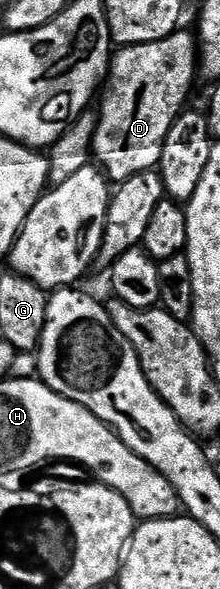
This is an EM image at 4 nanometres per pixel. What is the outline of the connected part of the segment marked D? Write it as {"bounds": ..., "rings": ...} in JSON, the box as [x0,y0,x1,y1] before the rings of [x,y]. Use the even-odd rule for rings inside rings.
{"bounds":[92,31,198,181],"rings":[[[184,31],[171,32],[158,42],[125,44],[115,49],[107,84],[99,97],[92,143],[95,163],[109,181],[129,180],[134,174],[151,172],[159,165],[166,134],[185,111],[192,79],[198,76],[198,40],[193,33],[191,36]]]}

